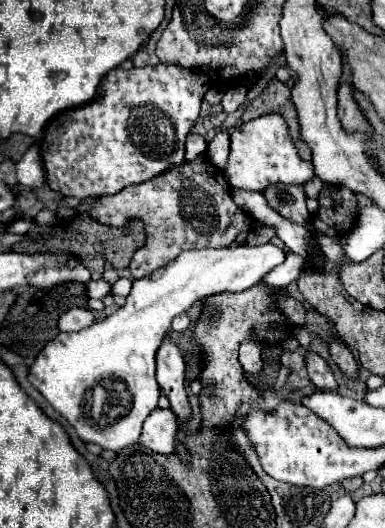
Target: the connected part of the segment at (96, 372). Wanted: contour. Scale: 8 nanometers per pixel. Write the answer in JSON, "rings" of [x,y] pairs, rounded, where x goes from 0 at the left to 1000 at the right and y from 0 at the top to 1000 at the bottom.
{"rings":[[[634,464],[592,472],[519,472],[468,479],[431,506],[400,513],[384,525],[343,528],[343,551],[327,563],[327,578],[301,585],[270,608],[239,612],[203,631],[151,631],[145,642],[125,646],[114,665],[94,676],[73,703],[73,722],[119,752],[119,759],[197,813],[218,839],[249,839],[265,850],[312,854],[317,847],[348,843],[364,831],[369,801],[405,771],[416,752],[416,733],[405,725],[405,665],[442,627],[442,612],[457,597],[494,585],[494,578],[525,563],[577,555],[577,551],[634,551],[660,544],[696,521],[712,506],[738,498],[748,479],[712,464]]]}

